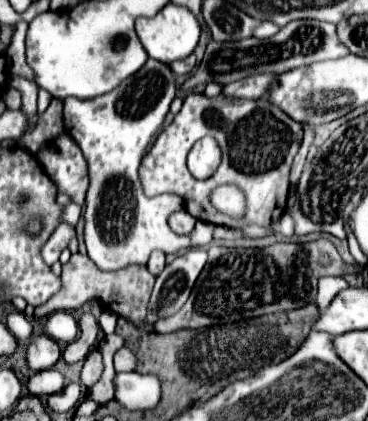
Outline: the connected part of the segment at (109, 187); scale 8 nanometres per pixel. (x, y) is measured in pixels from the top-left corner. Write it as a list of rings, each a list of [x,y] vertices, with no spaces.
[[[148,60],[136,74],[126,78],[118,88],[104,96],[96,96],[92,100],[66,98],[63,101],[63,123],[66,132],[78,142],[82,154],[90,168],[90,188],[86,194],[86,248],[88,256],[100,270],[120,270],[130,264],[146,264],[154,250],[162,250],[164,254],[176,254],[182,248],[206,246],[213,239],[213,224],[198,220],[192,232],[178,236],[168,226],[168,216],[184,208],[184,200],[176,194],[162,194],[154,198],[146,198],[138,178],[138,166],[142,154],[154,136],[154,132],[162,126],[164,116],[168,114],[170,102],[176,96],[176,78],[168,64]]]

